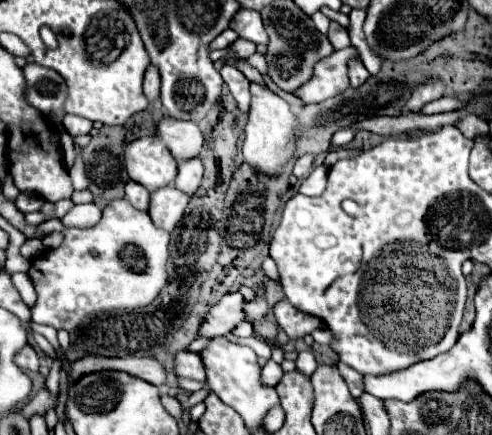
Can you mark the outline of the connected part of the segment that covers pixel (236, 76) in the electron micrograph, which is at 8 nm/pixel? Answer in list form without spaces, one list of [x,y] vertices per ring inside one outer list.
[[[223,65],[219,73],[221,73],[223,81],[227,83],[227,87],[229,87],[233,99],[237,101],[237,109],[243,111],[243,113],[247,113],[247,111],[249,111],[249,99],[251,99],[249,79],[247,79],[241,71],[233,69],[231,65]]]

